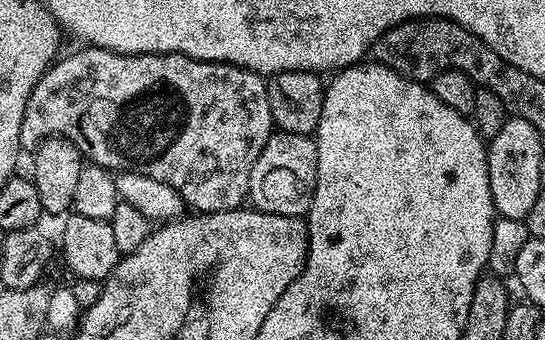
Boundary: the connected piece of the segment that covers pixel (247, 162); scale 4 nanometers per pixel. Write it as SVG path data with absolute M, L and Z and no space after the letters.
M84 45L73 55L57 58L48 72L34 85L30 97L26 101L26 109L22 117L20 130L20 146L24 149L34 149L42 140L51 135L61 135L74 145L78 145L80 154L88 163L96 163L99 167L106 167L113 173L133 171L142 173L146 177L154 177L154 181L162 181L170 185L184 198L185 204L193 212L218 213L219 211L234 211L241 206L240 202L248 199L250 173L254 169L254 161L258 161L258 153L266 145L266 141L274 134L274 124L270 113L268 100L268 84L254 71L244 67L235 67L232 63L211 63L201 59L191 59L185 55L119 55L117 51L107 51L101 47Z

